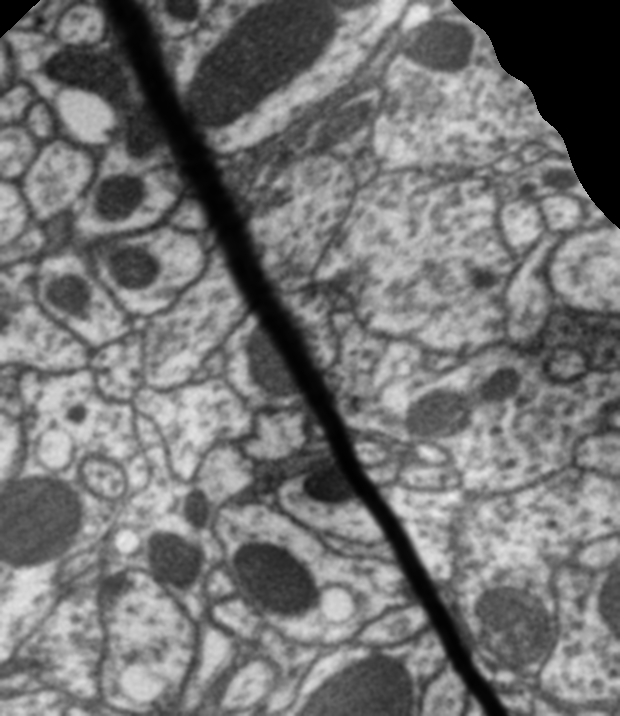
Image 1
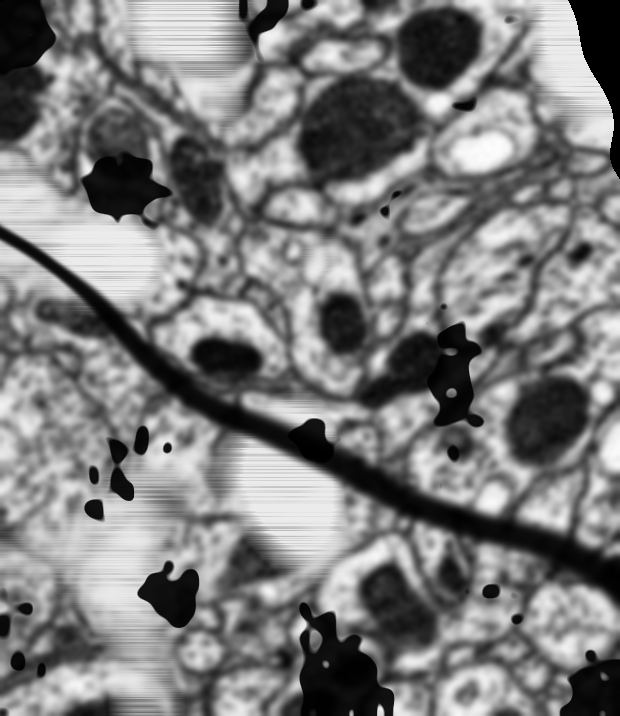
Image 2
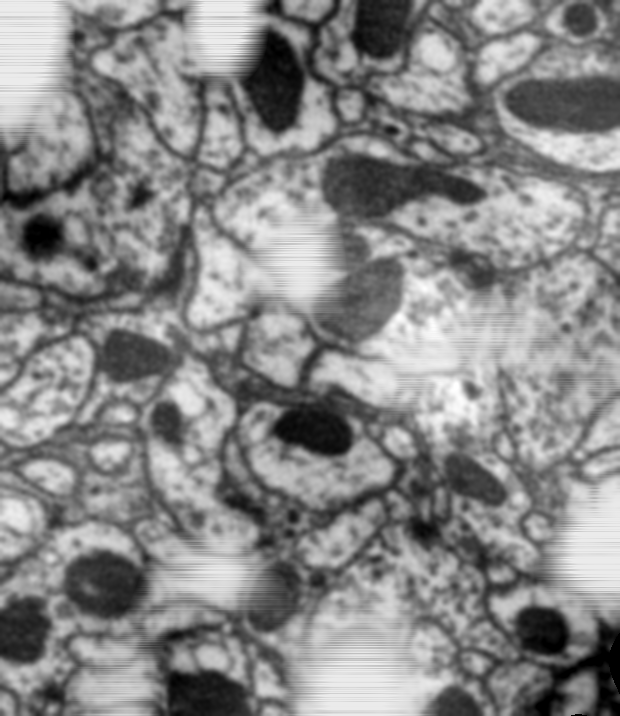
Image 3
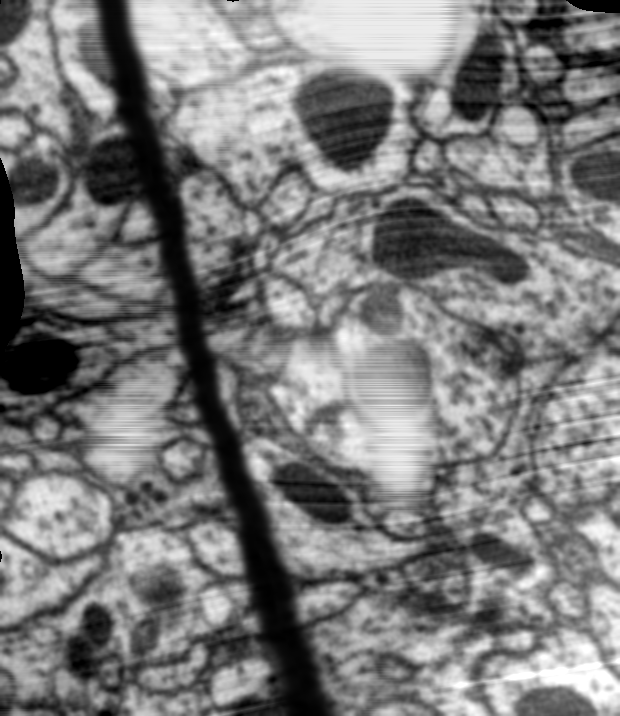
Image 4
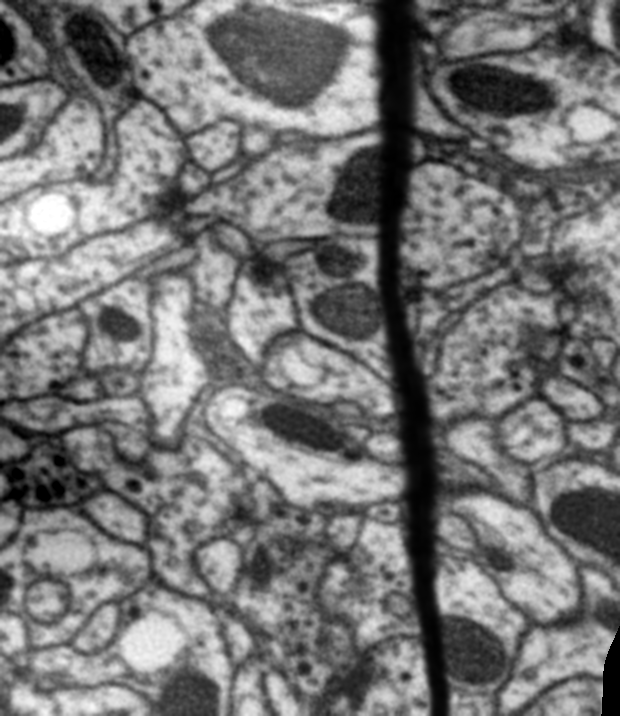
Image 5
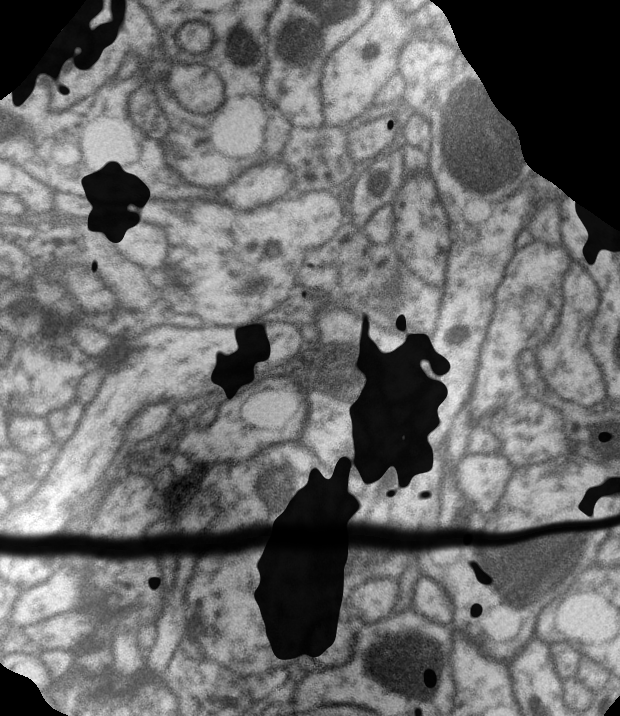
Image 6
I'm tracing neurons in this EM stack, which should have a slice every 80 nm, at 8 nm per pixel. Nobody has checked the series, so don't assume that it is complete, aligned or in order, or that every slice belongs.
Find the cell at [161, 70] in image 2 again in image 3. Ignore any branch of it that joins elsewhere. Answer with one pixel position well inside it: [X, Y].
[268, 687]

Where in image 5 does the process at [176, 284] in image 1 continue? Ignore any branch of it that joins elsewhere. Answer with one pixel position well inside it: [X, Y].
[294, 68]

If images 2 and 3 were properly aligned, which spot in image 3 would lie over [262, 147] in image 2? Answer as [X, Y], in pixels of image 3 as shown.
[188, 605]

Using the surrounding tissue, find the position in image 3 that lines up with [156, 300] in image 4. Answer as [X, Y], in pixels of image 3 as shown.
[53, 280]

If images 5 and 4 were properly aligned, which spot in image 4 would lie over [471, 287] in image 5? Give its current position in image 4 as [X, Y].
[566, 359]

